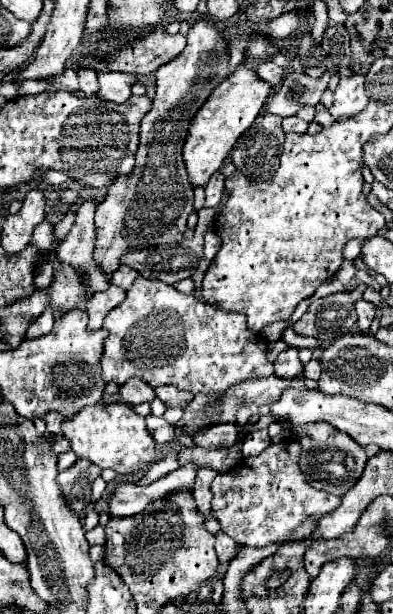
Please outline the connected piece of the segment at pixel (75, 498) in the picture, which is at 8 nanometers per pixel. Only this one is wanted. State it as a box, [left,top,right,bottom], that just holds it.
[57,458,101,514]

